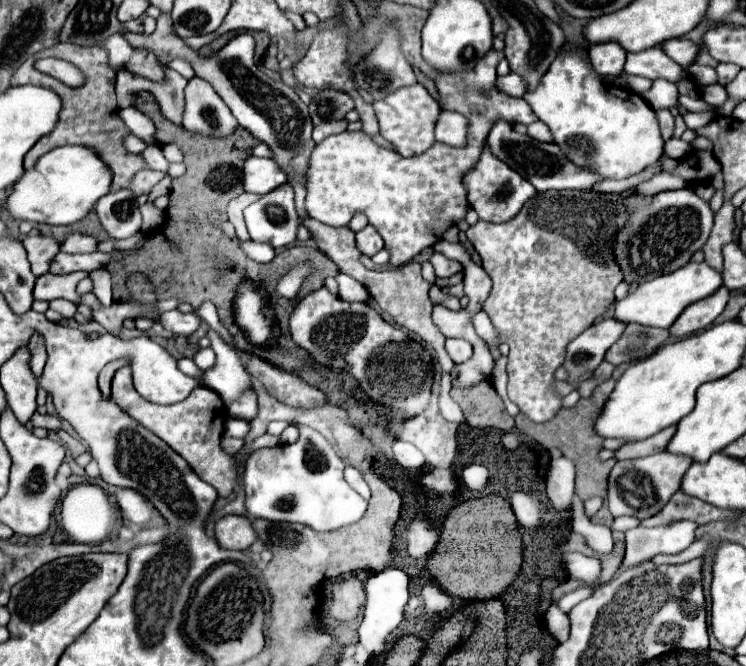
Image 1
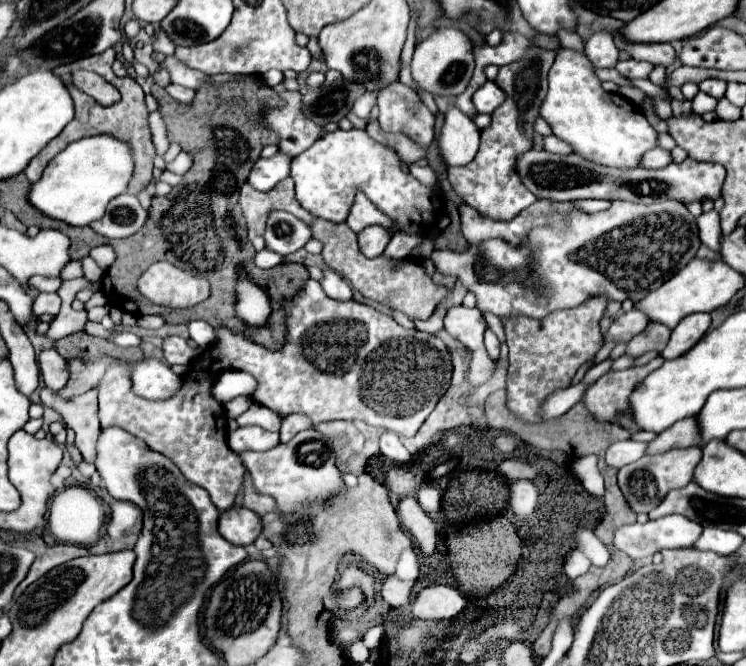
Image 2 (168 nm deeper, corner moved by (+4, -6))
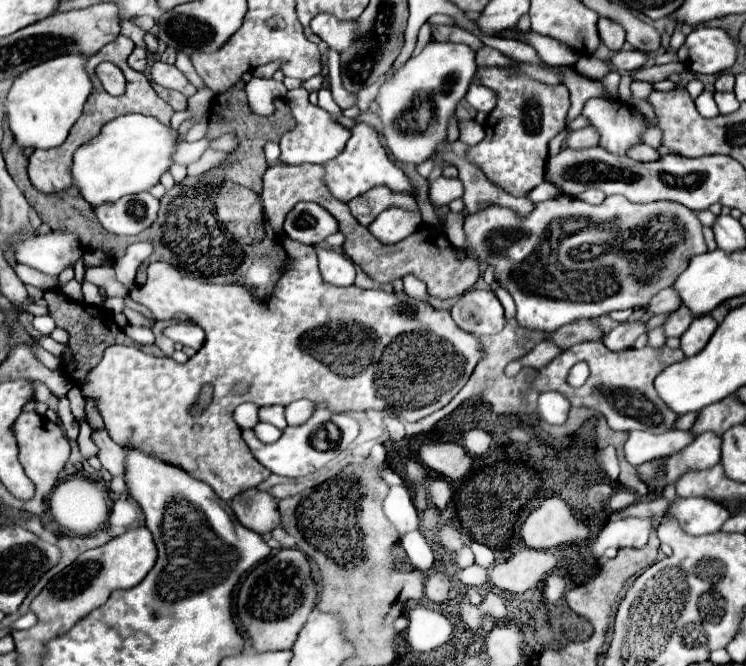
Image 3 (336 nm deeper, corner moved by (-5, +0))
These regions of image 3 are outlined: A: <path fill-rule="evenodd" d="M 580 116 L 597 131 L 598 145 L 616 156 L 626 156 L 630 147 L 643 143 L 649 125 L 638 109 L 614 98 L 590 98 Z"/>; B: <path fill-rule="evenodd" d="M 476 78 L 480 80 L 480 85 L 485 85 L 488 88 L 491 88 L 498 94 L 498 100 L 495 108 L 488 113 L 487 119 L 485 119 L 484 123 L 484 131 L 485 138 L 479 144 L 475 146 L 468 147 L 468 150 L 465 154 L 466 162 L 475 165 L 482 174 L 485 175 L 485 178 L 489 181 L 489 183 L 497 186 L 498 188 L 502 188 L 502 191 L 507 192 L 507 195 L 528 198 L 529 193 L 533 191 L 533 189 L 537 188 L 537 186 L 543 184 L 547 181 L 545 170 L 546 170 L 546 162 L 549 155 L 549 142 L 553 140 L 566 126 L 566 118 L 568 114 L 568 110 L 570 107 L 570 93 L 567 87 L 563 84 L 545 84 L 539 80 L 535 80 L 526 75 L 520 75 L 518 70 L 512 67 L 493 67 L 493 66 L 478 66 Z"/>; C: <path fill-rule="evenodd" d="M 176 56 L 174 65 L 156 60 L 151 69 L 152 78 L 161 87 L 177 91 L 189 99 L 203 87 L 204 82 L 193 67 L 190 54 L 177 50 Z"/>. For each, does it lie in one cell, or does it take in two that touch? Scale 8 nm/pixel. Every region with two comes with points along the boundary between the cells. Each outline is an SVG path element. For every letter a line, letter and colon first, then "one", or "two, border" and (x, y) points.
A: one
B: one
C: two, border (173, 65), (186, 77), (197, 89)

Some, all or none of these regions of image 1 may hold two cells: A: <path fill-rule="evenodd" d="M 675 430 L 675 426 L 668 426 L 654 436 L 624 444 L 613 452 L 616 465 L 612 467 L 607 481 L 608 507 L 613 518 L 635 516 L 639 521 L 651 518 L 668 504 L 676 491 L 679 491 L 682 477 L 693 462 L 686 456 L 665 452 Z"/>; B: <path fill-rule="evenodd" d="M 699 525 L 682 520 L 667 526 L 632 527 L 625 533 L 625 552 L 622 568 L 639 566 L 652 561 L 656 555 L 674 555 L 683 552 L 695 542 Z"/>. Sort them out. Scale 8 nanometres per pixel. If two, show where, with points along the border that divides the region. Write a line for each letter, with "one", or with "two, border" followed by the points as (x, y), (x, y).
A: two, border (664, 451), (640, 457), (616, 461)
B: one

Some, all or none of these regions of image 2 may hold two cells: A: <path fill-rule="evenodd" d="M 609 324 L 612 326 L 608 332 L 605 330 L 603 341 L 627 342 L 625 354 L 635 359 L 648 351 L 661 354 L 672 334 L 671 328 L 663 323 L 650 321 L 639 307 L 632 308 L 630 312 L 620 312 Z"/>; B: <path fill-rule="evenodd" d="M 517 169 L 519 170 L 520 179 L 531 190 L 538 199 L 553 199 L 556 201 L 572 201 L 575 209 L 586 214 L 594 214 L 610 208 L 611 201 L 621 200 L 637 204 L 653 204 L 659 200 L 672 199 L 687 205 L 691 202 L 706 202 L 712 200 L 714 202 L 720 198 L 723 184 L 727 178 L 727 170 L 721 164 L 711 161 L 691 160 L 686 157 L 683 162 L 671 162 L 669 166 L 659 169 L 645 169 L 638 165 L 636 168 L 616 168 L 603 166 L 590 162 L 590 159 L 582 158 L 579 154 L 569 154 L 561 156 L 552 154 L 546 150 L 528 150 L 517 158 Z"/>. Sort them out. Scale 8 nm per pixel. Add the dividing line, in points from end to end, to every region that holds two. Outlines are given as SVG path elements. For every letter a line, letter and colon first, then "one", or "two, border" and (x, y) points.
A: two, border (651, 321), (641, 332), (637, 333), (627, 342)
B: two, border (572, 201), (582, 198), (602, 198), (610, 201)

